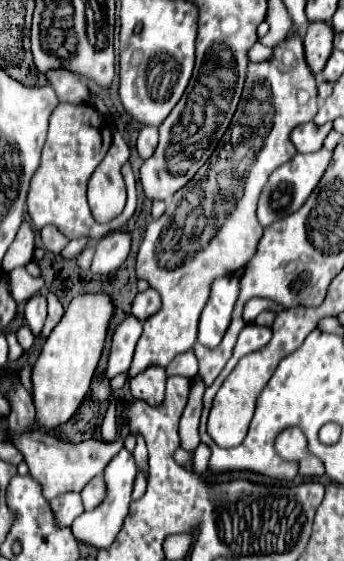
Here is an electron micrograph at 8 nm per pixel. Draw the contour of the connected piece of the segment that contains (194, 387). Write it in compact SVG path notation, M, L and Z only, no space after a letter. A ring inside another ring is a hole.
M195 378L189 388L189 400L181 416L179 424L179 436L181 436L181 448L195 450L199 444L199 418L201 418L201 398L205 392L205 384L201 378Z

